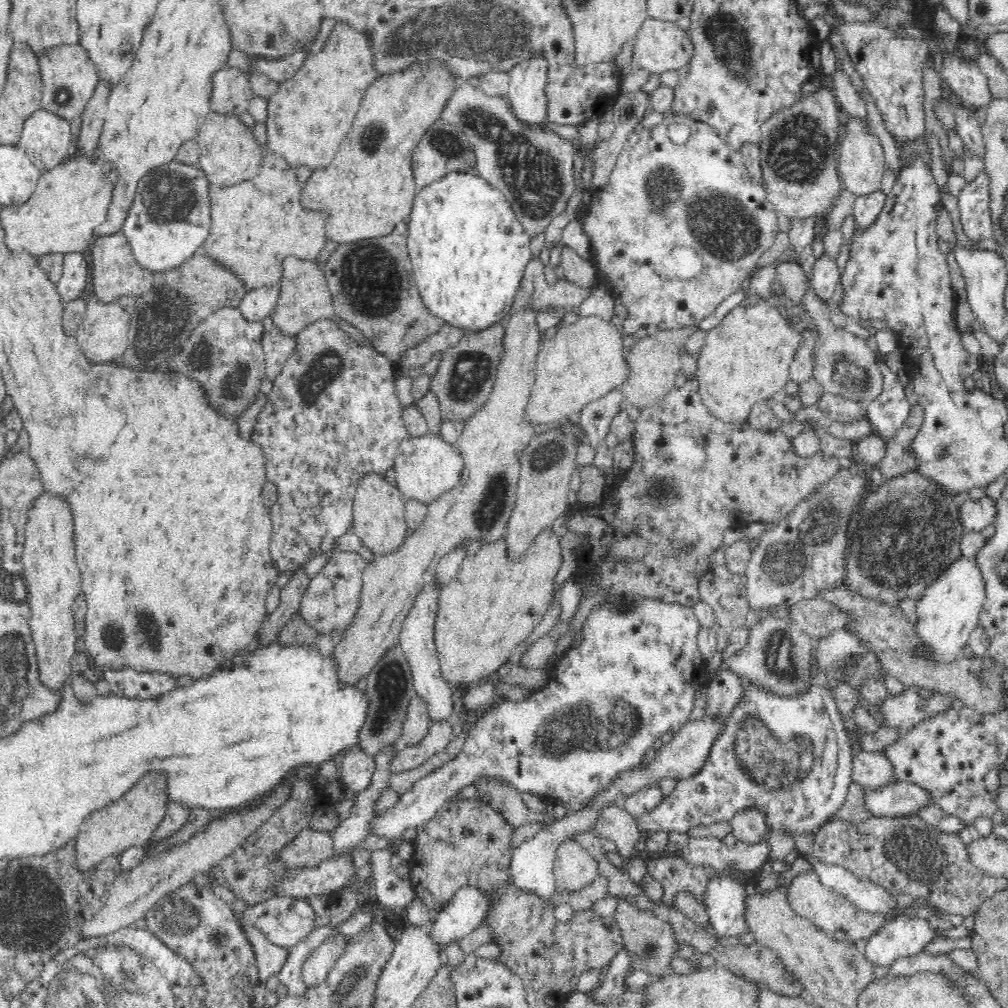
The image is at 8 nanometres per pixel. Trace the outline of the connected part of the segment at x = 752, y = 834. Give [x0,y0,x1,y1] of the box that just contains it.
[730,807,768,843]

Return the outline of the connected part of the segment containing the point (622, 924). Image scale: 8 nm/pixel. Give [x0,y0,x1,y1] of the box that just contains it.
[612,900,679,975]

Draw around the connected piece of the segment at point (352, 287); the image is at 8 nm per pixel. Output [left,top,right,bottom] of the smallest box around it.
[323,218,443,361]

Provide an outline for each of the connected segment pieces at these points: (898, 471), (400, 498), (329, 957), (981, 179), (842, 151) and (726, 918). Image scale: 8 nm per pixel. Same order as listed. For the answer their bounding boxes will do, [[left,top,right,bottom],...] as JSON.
[[878,405,924,480],[351,473,407,556],[302,932,354,987],[958,173,992,244],[837,116,885,196],[702,874,749,939]]

